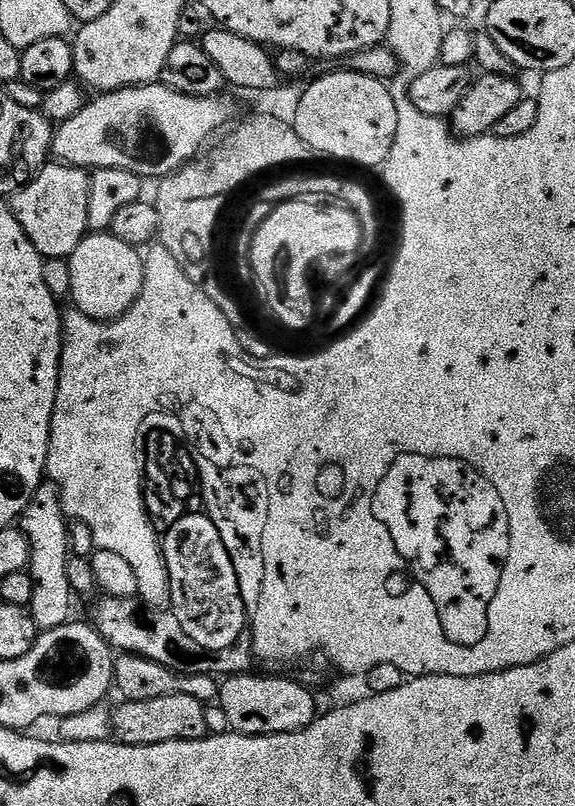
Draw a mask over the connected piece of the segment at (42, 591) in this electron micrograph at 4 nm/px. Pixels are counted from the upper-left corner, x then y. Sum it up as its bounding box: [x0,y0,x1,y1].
[18,482,72,632]

